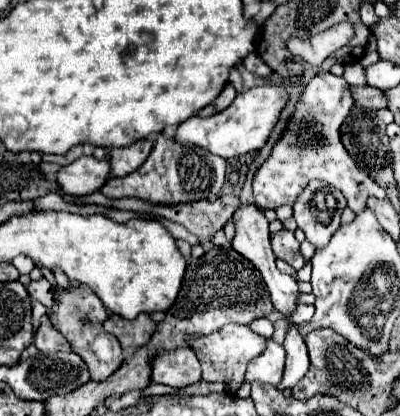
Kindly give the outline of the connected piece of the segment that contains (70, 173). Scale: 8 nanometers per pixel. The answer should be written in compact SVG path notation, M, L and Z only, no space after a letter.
M94 155L90 157L80 157L74 163L62 167L58 171L58 185L64 193L68 195L90 195L98 191L110 177L110 163L108 157L96 159Z

